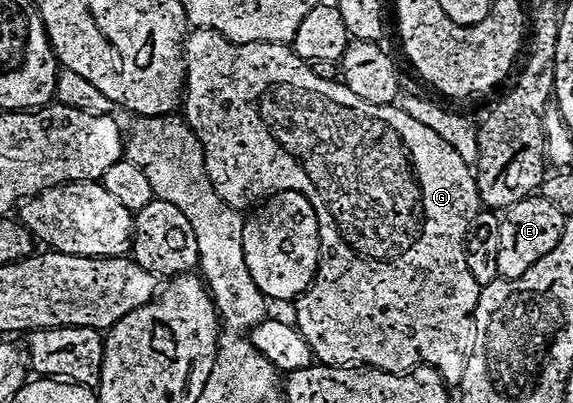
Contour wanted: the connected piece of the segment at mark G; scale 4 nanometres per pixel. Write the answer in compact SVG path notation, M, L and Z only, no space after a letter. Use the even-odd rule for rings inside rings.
M194 28L184 41L184 108L185 104L186 112L184 111L184 119L190 125L191 130L196 134L196 138L200 142L202 153L204 154L204 162L206 163L206 173L210 180L322 180L322 188L318 188L318 211L315 212L316 222L318 223L318 273L314 276L314 280L310 283L309 288L301 296L297 297L296 305L298 304L298 309L295 310L294 317L292 317L299 334L302 335L304 342L310 347L311 357L319 364L328 364L331 366L365 366L368 368L379 368L382 372L396 372L399 374L425 366L436 369L446 385L461 385L466 358L472 343L474 311L478 305L478 294L480 291L480 287L472 274L468 274L468 262L466 261L466 249L464 247L466 231L470 229L470 223L480 211L478 182L471 165L466 164L464 158L460 158L460 154L456 154L456 150L452 150L452 146L448 146L448 142L444 142L444 138L440 138L440 134L436 134L436 130L424 126L424 122L416 122L416 118L409 116L403 108L398 107L397 103L372 105L368 101L365 101L364 98L358 98L352 90L346 88L337 79L329 80L328 78L320 78L320 74L316 74L313 67L307 61L300 59L296 55L289 43L240 44L235 46L232 41L224 38L216 30L212 30L211 28Z

